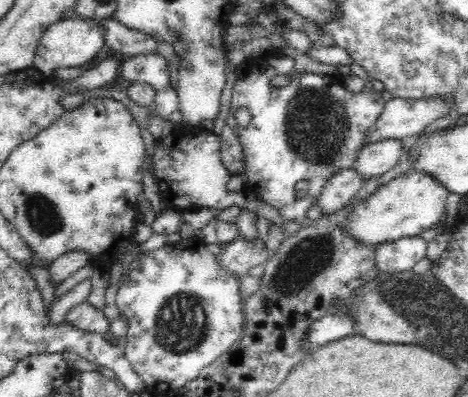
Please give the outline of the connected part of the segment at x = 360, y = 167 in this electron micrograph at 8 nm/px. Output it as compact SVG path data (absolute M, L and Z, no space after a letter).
M400 139L373 142L360 150L353 169L360 174L363 182L368 182L372 177L383 175L394 169L404 154Z

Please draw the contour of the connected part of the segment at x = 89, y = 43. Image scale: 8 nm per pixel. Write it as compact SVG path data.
M66 18L51 24L40 38L36 54L33 56L33 67L44 77L49 78L56 68L76 68L90 62L105 44L103 39L102 18L76 20Z

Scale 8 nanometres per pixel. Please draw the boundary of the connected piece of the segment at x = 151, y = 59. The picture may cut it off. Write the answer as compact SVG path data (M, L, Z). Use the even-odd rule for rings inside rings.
M138 54L122 61L119 68L124 82L149 84L156 93L168 88L170 71L166 59L159 54Z

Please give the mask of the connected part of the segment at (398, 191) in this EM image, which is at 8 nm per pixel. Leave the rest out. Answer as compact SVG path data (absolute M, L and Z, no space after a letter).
M414 169L396 176L384 186L379 186L368 200L358 202L344 220L343 230L349 236L371 247L376 247L384 241L419 236L422 232L435 228L444 214L448 195L448 189L438 180L426 172Z

